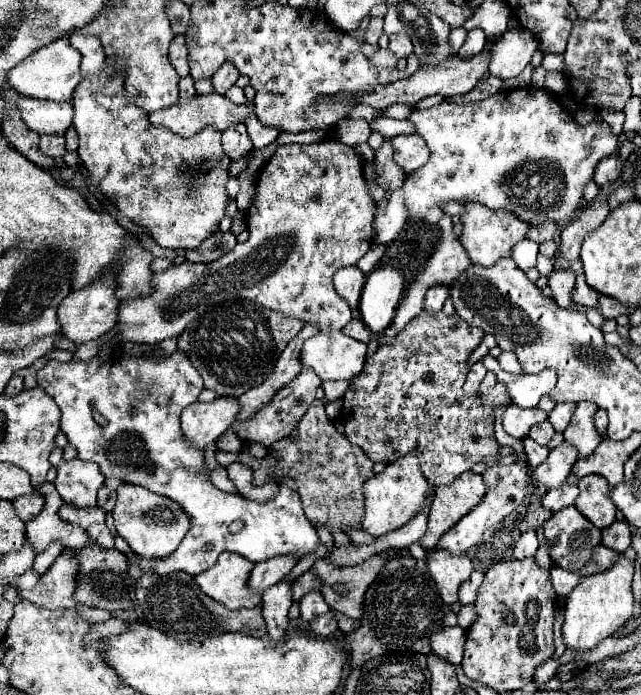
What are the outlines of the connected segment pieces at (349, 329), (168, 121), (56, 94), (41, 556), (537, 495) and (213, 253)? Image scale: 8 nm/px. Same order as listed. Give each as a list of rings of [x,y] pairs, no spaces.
[[[351,319],[347,325],[345,325],[345,335],[361,341],[361,343],[369,343],[371,341],[371,331],[367,329],[367,325],[361,321],[361,319]]]
[[[211,93],[211,95],[195,95],[191,99],[179,99],[175,105],[171,105],[167,109],[159,109],[155,113],[149,113],[149,121],[153,125],[165,127],[165,129],[177,133],[179,137],[191,137],[191,135],[195,135],[197,131],[201,131],[207,125],[213,125],[215,129],[225,131],[229,125],[245,121],[245,117],[249,113],[253,113],[253,105],[235,105],[227,97]]]
[[[67,37],[57,39],[31,53],[17,67],[13,67],[7,73],[7,81],[23,97],[45,101],[71,101],[73,89],[81,81],[81,53],[69,45]]]
[[[55,541],[55,543],[51,543],[43,553],[37,553],[37,557],[35,557],[35,563],[33,563],[33,569],[41,575],[41,573],[45,573],[49,567],[51,567],[51,563],[57,559],[57,555],[61,553],[65,549],[65,545],[61,543],[61,541]]]
[[[535,489],[535,491],[533,491],[533,495],[531,495],[531,503],[529,503],[529,507],[527,507],[526,516],[519,523],[519,530],[521,532],[530,529],[539,529],[541,523],[551,515],[551,511],[547,511],[547,509],[541,505],[543,495],[545,495],[545,491],[541,491],[541,489]]]
[[[217,231],[213,237],[209,237],[207,241],[203,241],[203,245],[199,249],[191,249],[185,253],[185,259],[187,261],[193,261],[193,263],[211,263],[211,261],[217,261],[219,257],[227,255],[231,249],[235,249],[237,245],[237,239],[231,231]]]

